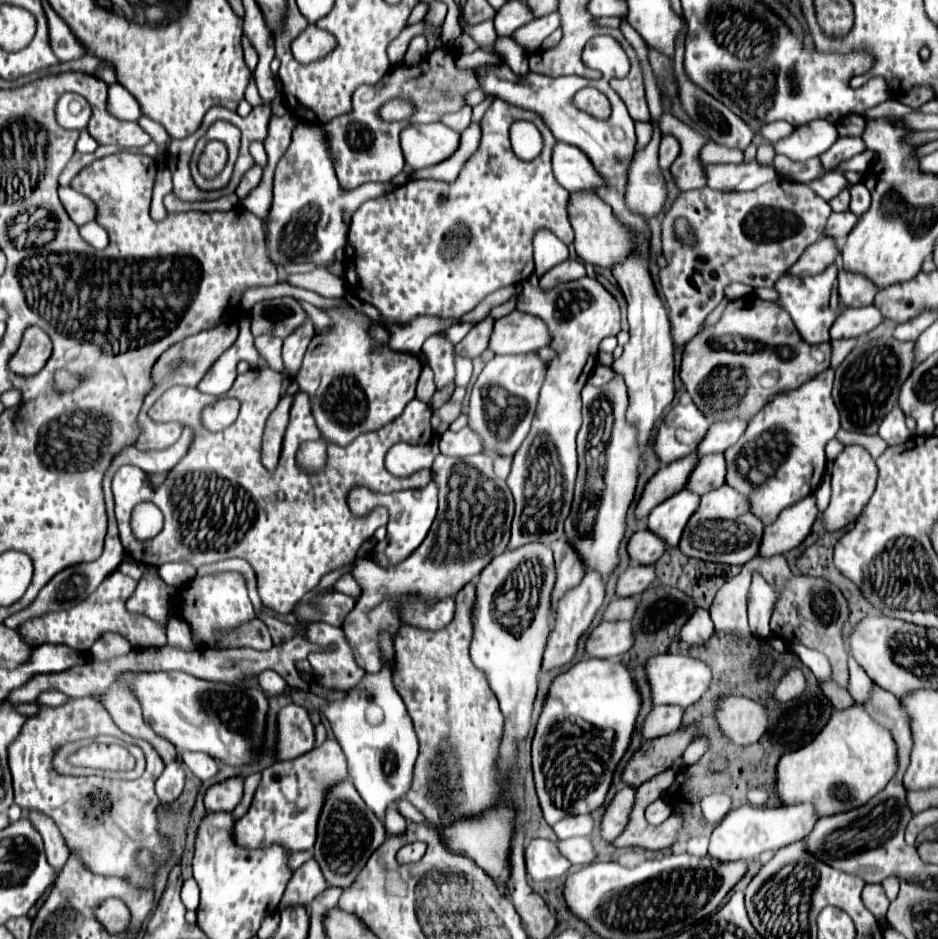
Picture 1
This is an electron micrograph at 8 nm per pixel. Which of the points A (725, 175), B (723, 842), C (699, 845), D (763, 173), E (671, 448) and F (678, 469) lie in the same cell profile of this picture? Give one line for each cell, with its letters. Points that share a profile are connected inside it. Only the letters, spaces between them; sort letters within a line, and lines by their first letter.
A D
B
C
E
F

